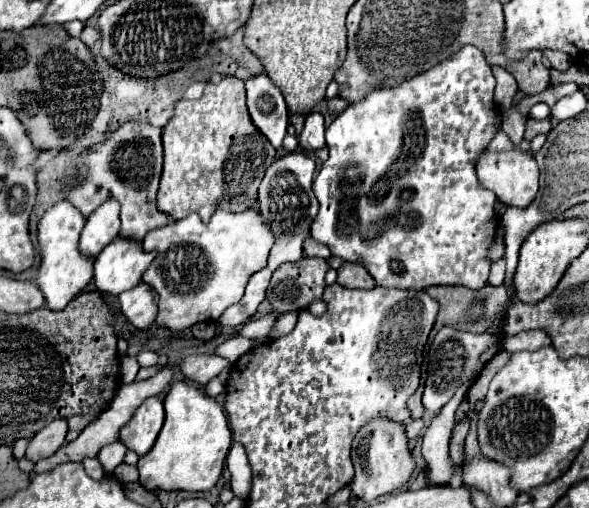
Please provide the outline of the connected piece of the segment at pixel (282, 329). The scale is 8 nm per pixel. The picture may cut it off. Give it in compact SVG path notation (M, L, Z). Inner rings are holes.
M297 311L283 313L283 315L277 319L277 323L275 323L273 331L269 333L269 339L277 339L277 337L287 335L287 333L289 333L289 331L295 327L295 323L297 323Z

